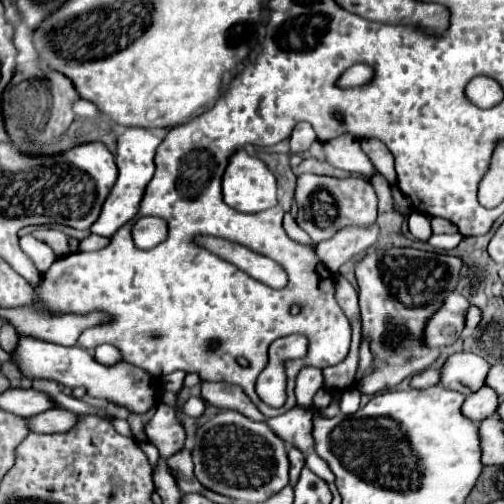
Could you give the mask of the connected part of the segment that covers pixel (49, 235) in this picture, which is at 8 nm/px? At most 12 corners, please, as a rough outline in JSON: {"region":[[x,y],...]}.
{"region":[[38,229],[38,241],[50,245],[56,257],[70,253],[68,237],[58,229]]}

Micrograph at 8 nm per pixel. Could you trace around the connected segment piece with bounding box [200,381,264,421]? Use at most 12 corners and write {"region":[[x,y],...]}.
{"region":[[202,381],[200,395],[218,409],[264,421],[238,385]]}

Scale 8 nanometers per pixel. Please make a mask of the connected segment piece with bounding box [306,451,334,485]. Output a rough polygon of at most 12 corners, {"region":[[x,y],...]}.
{"region":[[314,451],[306,455],[306,467],[328,485],[334,473]]}

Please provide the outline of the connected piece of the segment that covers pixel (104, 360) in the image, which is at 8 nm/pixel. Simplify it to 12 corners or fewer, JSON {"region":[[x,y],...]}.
{"region":[[98,345],[94,349],[96,361],[114,365],[120,359],[112,345]]}

